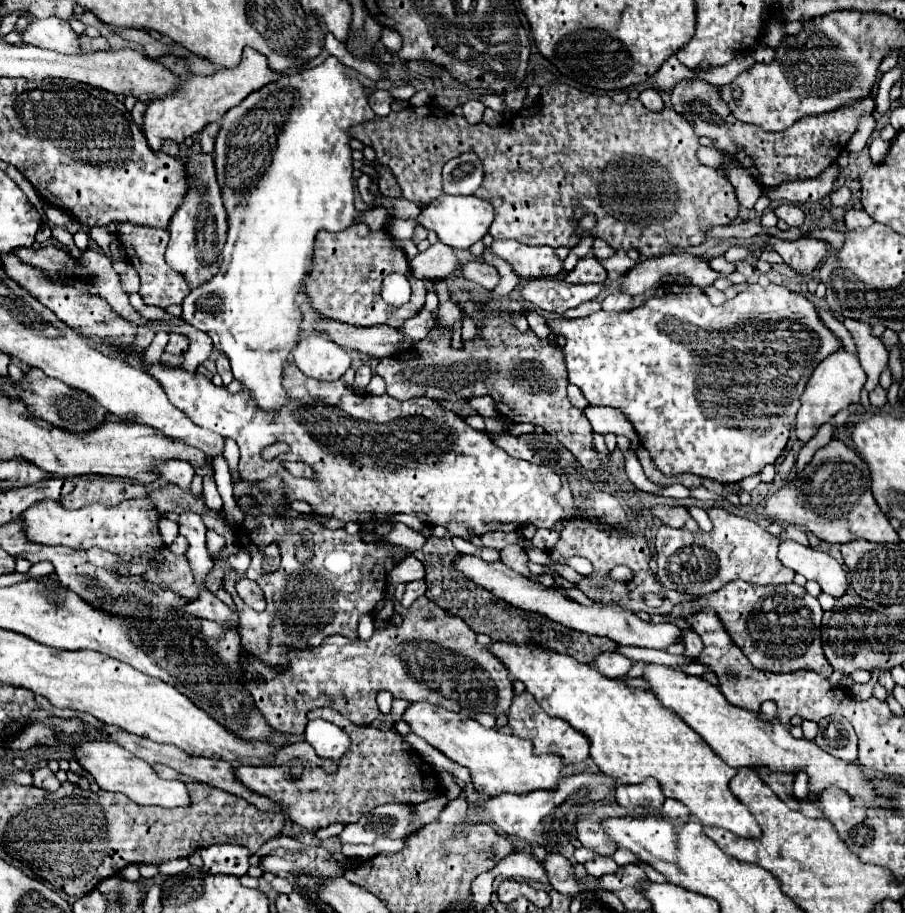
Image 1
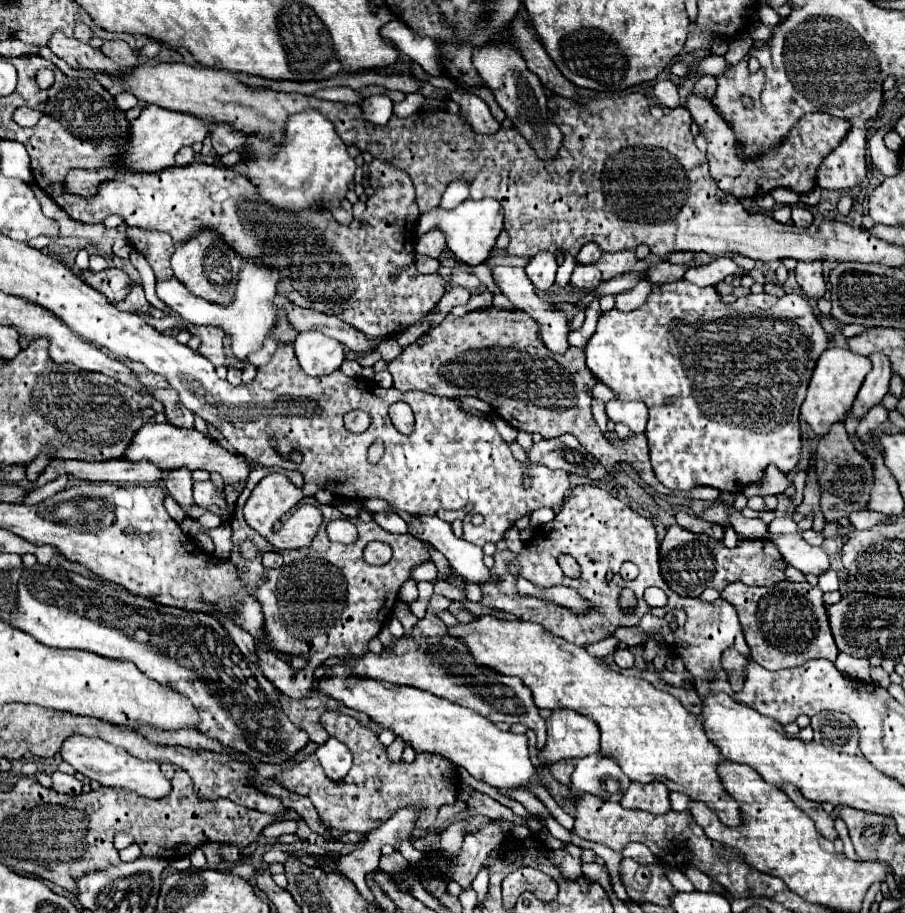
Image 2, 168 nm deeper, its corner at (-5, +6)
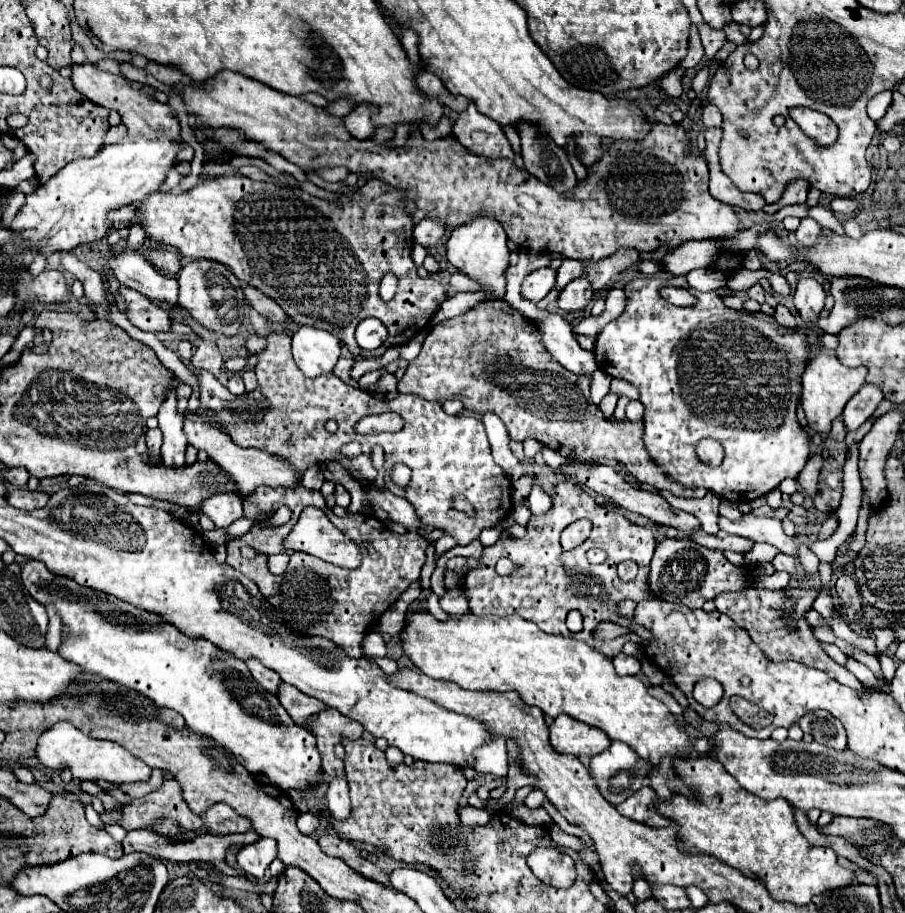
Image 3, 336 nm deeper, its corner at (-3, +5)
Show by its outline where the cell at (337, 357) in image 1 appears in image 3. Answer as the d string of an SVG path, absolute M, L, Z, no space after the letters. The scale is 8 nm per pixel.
M299 326L293 334L293 360L309 378L331 372L339 360L339 348L339 340L319 328Z

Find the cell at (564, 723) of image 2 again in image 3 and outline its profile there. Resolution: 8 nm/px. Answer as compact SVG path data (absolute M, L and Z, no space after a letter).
M567 714L555 718L555 722L549 726L549 734L553 750L559 754L573 754L577 758L591 758L593 754L599 754L611 746L611 740L603 734L603 730L573 720Z

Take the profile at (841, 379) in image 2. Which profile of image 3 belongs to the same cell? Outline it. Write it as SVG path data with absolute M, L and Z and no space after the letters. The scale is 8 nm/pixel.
M819 354L813 360L809 360L803 374L803 382L801 382L803 384L801 406L805 410L809 428L819 434L827 434L831 430L831 422L843 412L849 398L865 384L865 376L867 376L865 366L847 368L833 354Z

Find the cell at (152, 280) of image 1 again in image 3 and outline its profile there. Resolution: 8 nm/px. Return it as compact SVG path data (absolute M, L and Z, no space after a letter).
M149 248L145 252L145 258L163 274L171 274L175 276L181 268L181 258L177 252L173 250L159 250L159 248Z

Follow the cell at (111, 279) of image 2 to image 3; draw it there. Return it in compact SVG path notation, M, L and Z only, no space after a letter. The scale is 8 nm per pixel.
M119 284L117 294L125 300L125 314L129 318L129 322L141 330L169 330L169 314L157 306L155 302L149 302L149 298L145 298L143 294L139 294L133 288L127 288L125 284Z

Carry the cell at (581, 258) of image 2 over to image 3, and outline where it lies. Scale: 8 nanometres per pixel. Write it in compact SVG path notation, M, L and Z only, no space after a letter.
M563 258L563 264L557 270L557 290L563 290L571 280L579 276L583 276L583 262L573 258Z

